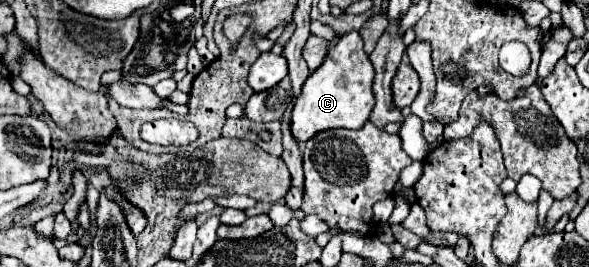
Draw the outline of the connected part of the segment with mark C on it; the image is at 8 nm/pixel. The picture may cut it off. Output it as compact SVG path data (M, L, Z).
M349 32L341 36L341 40L329 50L325 62L315 72L311 72L309 80L301 88L301 94L293 102L291 110L293 138L301 144L323 130L363 128L375 104L375 96L371 96L371 80L373 68L369 56L363 50L363 40L359 32Z

